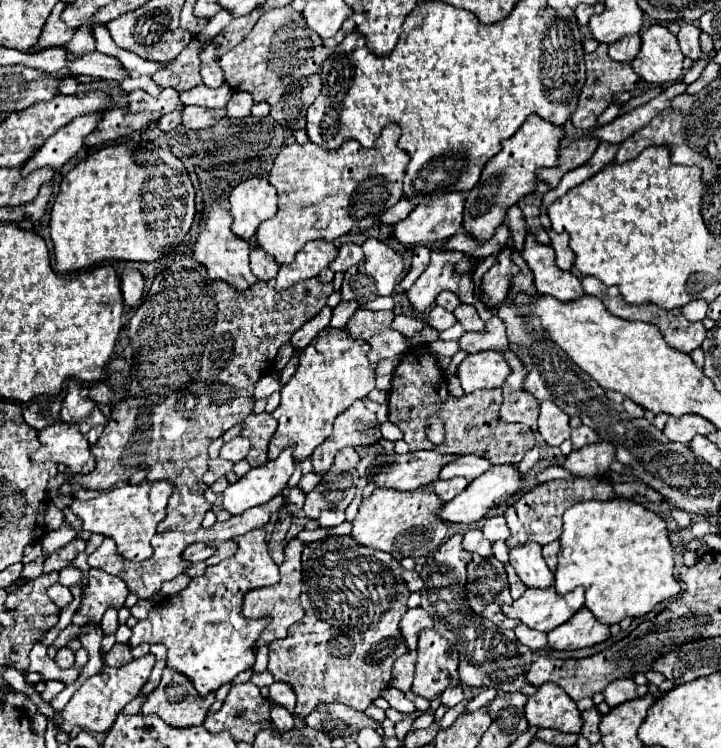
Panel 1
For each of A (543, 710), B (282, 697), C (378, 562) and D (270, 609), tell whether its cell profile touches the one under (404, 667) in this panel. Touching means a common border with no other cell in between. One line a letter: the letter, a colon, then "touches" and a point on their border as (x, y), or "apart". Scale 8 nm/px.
A: apart
B: apart
C: touches (394, 664)
D: apart

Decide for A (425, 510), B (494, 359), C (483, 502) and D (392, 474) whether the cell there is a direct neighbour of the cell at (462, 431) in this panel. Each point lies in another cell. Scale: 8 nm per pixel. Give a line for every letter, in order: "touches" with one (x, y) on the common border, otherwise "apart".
A: apart
B: touches (483, 388)
C: touches (504, 464)
D: touches (434, 451)

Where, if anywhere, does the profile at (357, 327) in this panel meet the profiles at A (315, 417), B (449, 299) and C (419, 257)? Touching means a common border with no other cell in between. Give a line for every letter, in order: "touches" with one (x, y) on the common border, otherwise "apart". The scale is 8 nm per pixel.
A: touches (364, 341)
B: apart
C: apart

